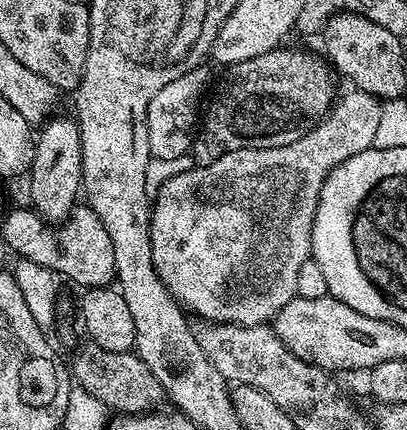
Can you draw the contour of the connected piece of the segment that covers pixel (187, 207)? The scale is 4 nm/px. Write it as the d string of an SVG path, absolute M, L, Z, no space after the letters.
M348 89L348 94L338 99L327 117L314 126L308 134L301 136L301 140L293 140L293 144L281 148L245 148L237 152L229 152L221 156L221 160L213 160L206 164L199 164L189 171L173 175L154 195L151 208L151 259L155 270L159 274L168 292L176 298L192 315L203 318L207 324L226 324L228 326L262 326L270 323L297 296L297 274L301 272L301 264L311 257L311 233L315 231L315 217L317 216L317 204L319 194L331 169L340 166L349 156L357 156L361 152L374 147L374 136L377 135L377 124L380 123L381 112L384 103L374 98L364 90Z

